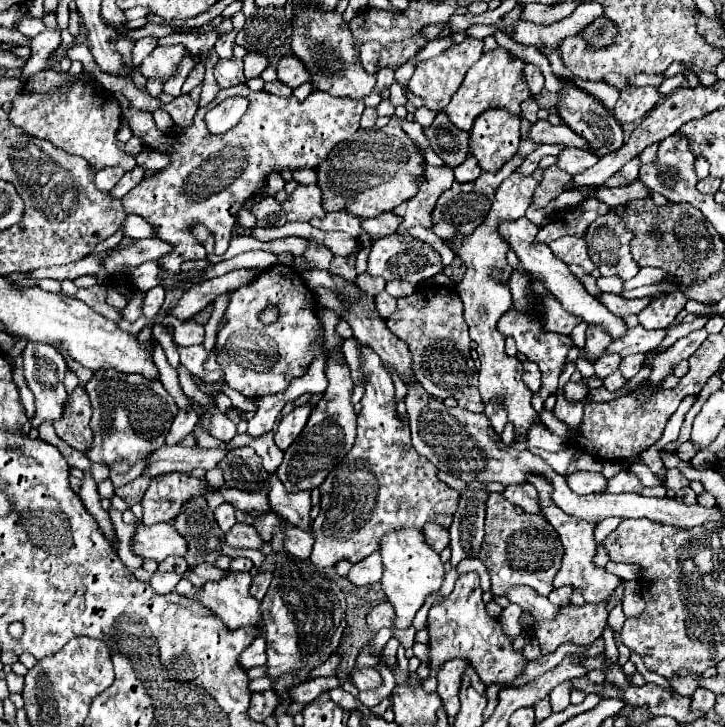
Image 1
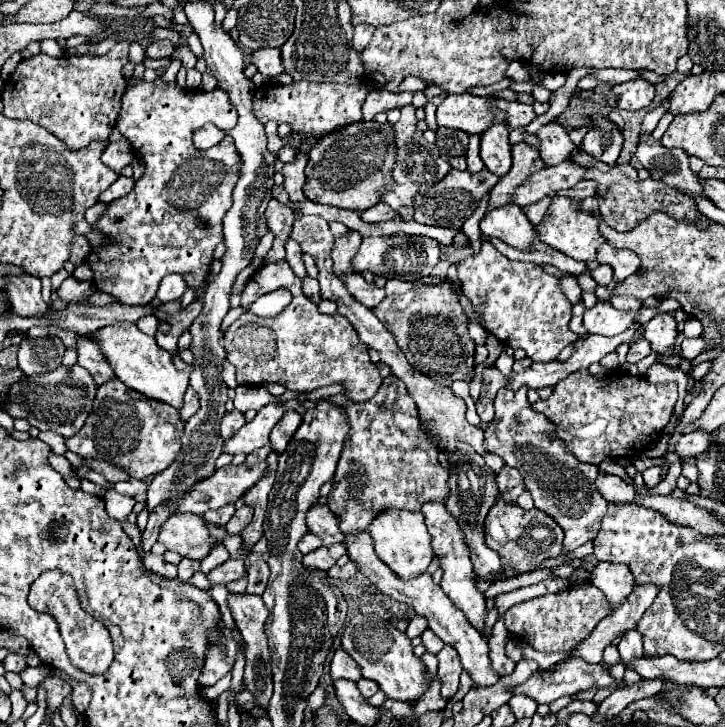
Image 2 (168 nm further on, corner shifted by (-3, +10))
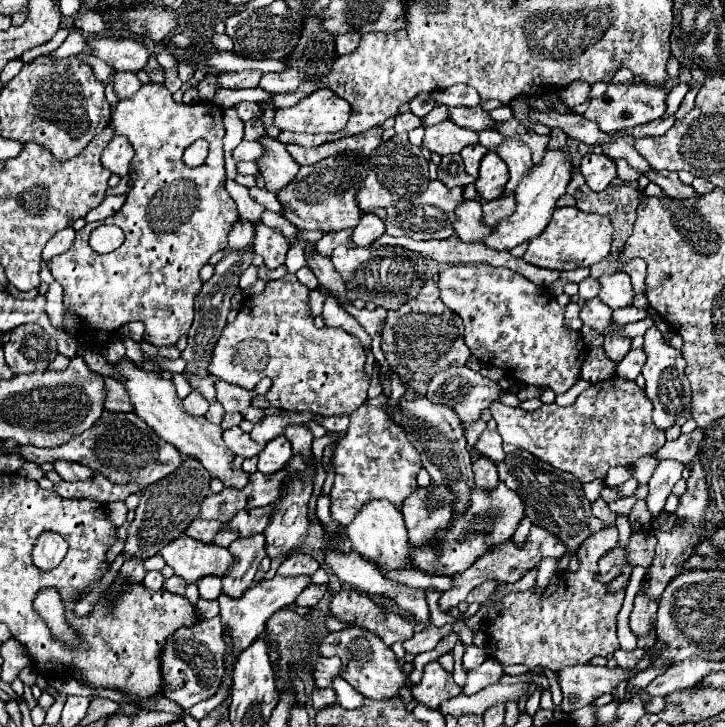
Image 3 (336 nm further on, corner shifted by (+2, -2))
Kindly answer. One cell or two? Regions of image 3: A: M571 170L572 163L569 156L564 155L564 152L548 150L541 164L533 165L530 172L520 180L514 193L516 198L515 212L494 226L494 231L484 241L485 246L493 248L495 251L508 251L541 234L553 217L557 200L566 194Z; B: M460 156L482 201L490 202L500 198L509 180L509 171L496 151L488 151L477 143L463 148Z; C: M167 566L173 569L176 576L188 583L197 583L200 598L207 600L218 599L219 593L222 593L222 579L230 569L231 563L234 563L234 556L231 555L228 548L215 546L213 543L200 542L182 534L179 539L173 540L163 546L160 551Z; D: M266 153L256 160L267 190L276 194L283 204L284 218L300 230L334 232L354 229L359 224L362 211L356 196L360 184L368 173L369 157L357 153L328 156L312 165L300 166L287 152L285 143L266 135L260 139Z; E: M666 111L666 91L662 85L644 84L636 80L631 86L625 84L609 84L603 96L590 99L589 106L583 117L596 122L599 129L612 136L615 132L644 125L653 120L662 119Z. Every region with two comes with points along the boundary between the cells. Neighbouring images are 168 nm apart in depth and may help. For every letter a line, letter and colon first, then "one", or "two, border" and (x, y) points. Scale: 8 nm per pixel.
A: one
B: two, border (487, 150), (479, 162), (478, 176), (473, 180)
C: two, border (220, 578), (216, 574), (207, 574), (200, 578), (197, 583)
D: two, border (300, 166), (298, 172), (278, 194)
E: one

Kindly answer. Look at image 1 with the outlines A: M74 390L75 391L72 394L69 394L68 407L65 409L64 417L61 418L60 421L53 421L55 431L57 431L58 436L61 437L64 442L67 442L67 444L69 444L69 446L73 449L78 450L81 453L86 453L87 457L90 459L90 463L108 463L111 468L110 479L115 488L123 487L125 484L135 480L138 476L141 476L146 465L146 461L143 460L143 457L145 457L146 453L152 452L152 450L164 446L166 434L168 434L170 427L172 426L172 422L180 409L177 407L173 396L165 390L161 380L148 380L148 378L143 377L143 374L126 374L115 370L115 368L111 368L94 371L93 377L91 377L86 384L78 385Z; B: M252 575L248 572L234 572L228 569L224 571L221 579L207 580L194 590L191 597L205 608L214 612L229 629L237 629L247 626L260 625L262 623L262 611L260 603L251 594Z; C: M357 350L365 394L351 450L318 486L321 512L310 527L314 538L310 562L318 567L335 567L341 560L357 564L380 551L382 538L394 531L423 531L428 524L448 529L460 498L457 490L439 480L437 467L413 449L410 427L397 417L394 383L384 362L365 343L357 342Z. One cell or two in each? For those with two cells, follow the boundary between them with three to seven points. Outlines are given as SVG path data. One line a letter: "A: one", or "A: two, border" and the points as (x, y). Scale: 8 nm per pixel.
A: two, border (84, 385), (91, 405), (89, 424), (92, 429), (92, 441), (87, 453)
B: one
C: one

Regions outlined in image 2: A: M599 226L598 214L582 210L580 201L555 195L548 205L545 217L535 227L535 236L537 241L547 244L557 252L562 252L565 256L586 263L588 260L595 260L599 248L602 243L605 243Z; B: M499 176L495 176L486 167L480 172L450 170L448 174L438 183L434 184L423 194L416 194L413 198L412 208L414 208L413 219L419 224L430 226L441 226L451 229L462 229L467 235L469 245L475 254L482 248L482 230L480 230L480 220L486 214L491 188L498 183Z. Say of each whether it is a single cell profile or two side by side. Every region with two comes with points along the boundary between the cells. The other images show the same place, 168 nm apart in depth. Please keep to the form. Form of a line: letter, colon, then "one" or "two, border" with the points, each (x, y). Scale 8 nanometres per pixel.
A: one
B: two, border (490, 191), (479, 200), (477, 207), (463, 222), (461, 228)

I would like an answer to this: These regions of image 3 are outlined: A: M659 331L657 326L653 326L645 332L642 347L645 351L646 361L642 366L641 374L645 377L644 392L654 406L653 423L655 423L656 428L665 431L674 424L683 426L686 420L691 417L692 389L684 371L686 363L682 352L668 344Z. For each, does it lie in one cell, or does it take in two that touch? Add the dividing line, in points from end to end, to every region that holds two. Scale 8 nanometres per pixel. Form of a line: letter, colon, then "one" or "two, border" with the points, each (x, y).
A: one

